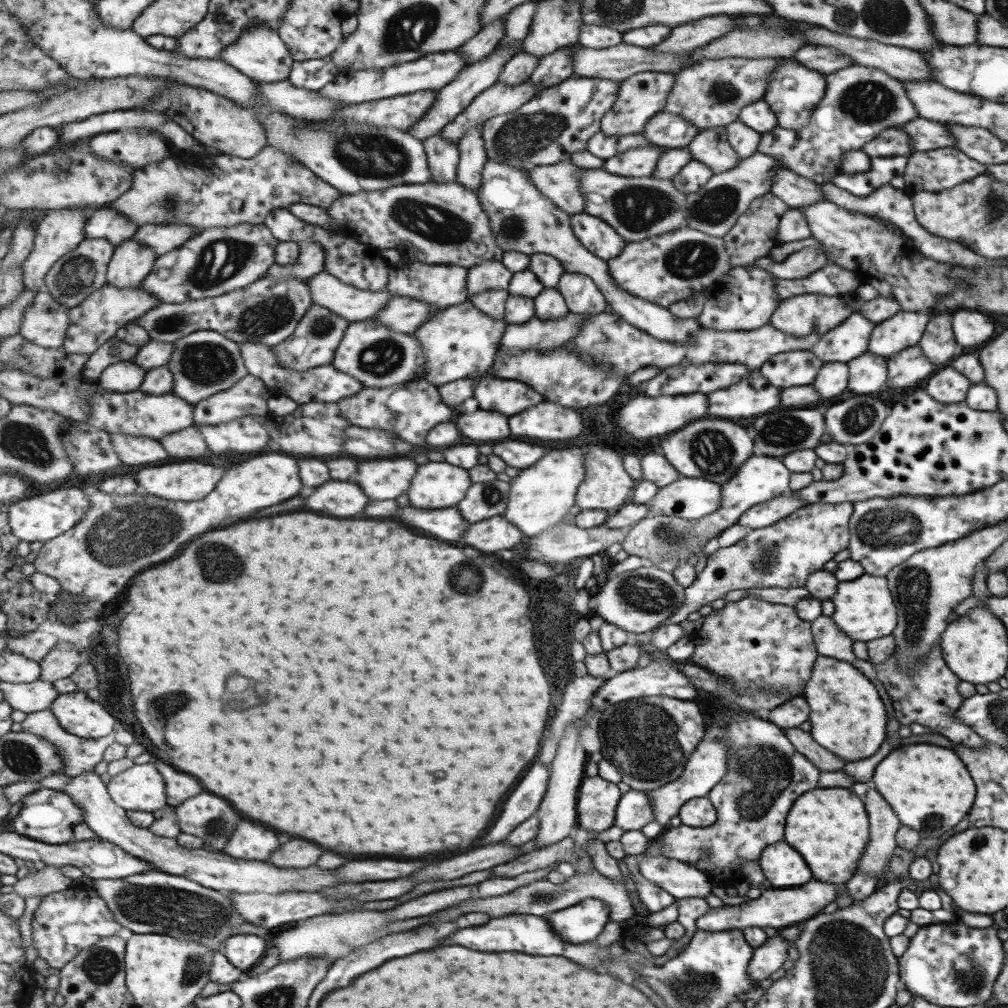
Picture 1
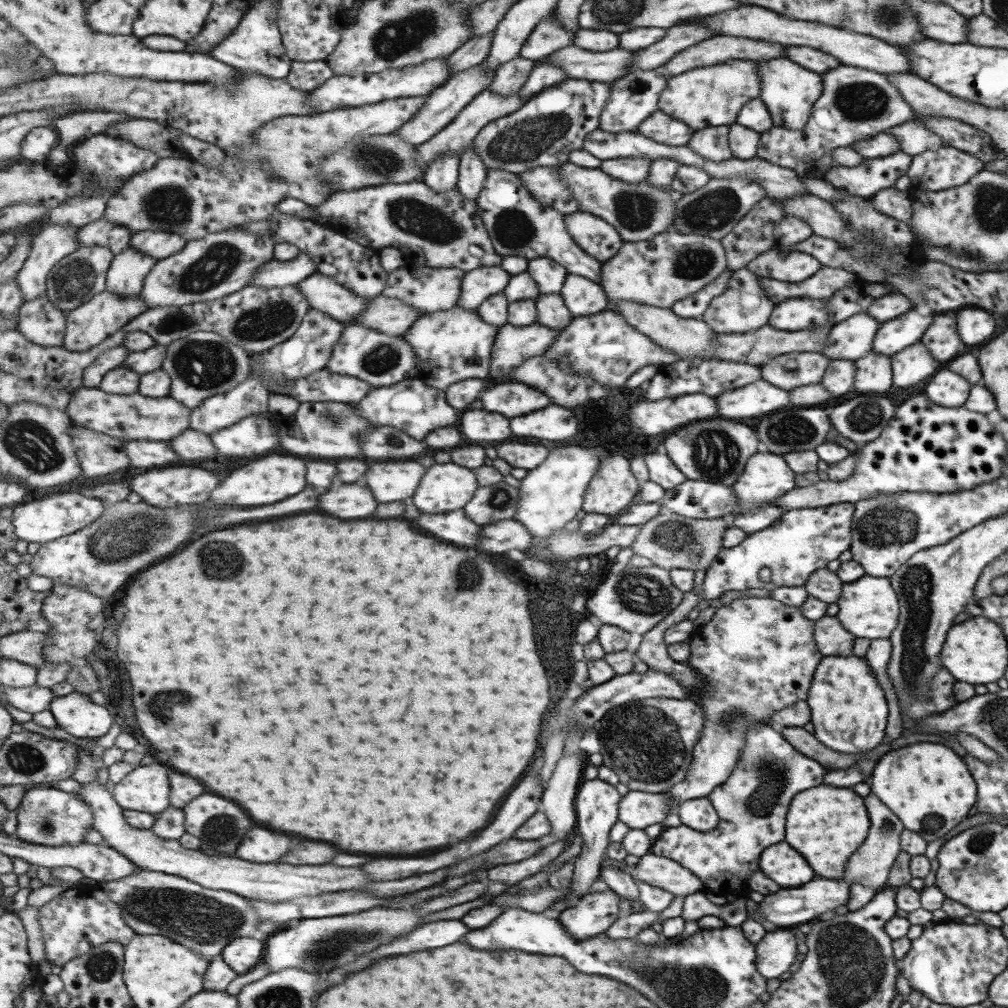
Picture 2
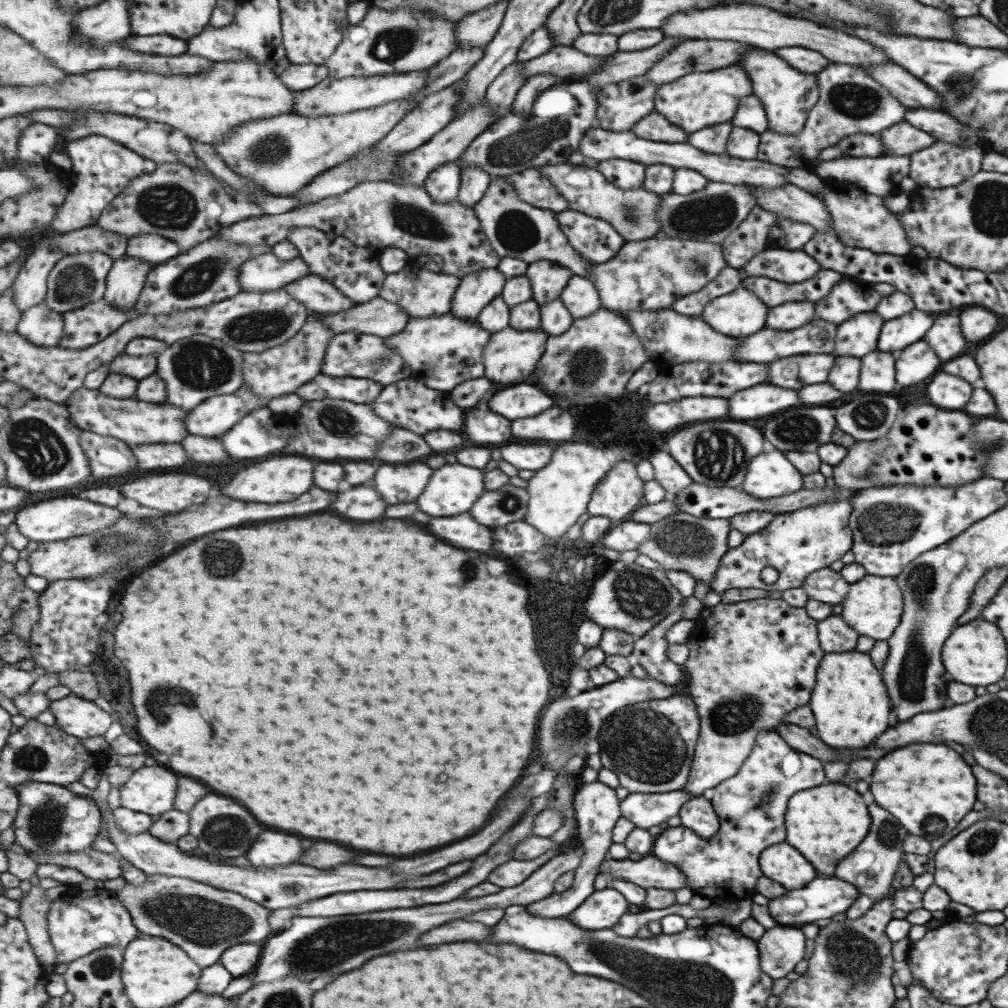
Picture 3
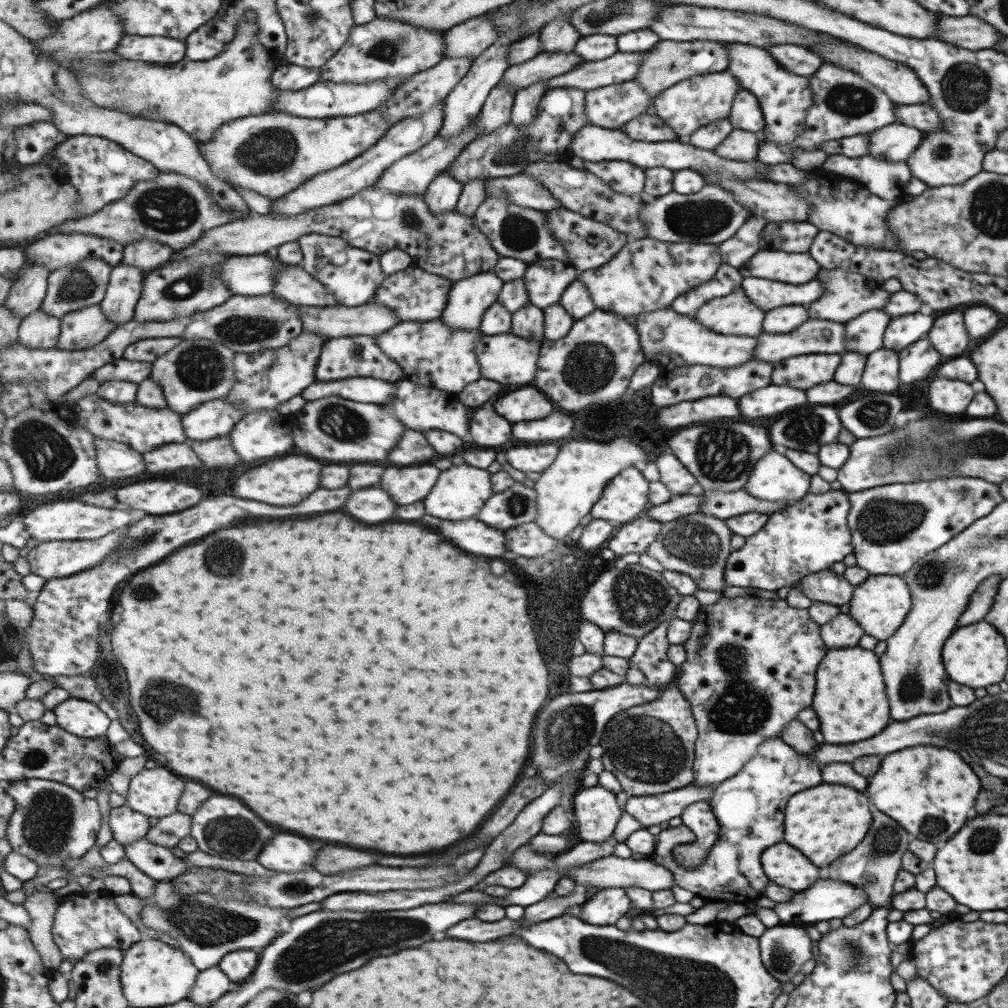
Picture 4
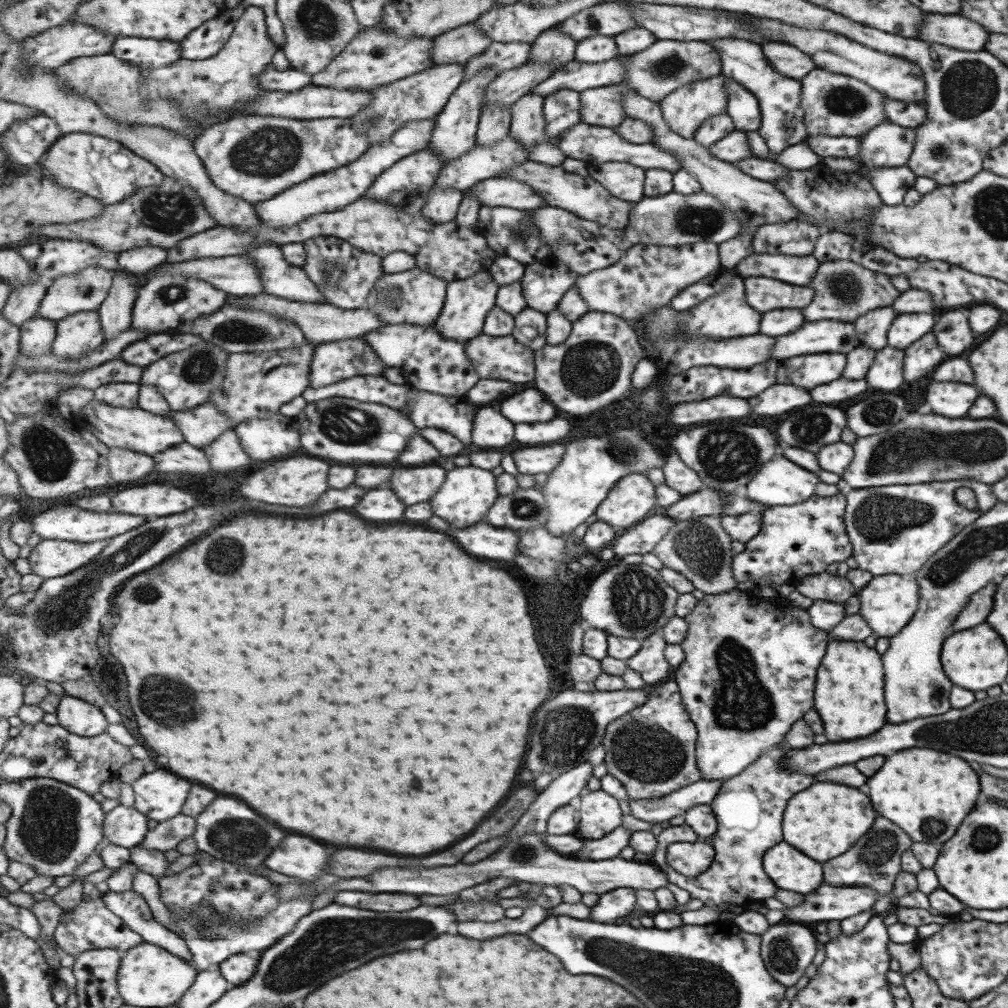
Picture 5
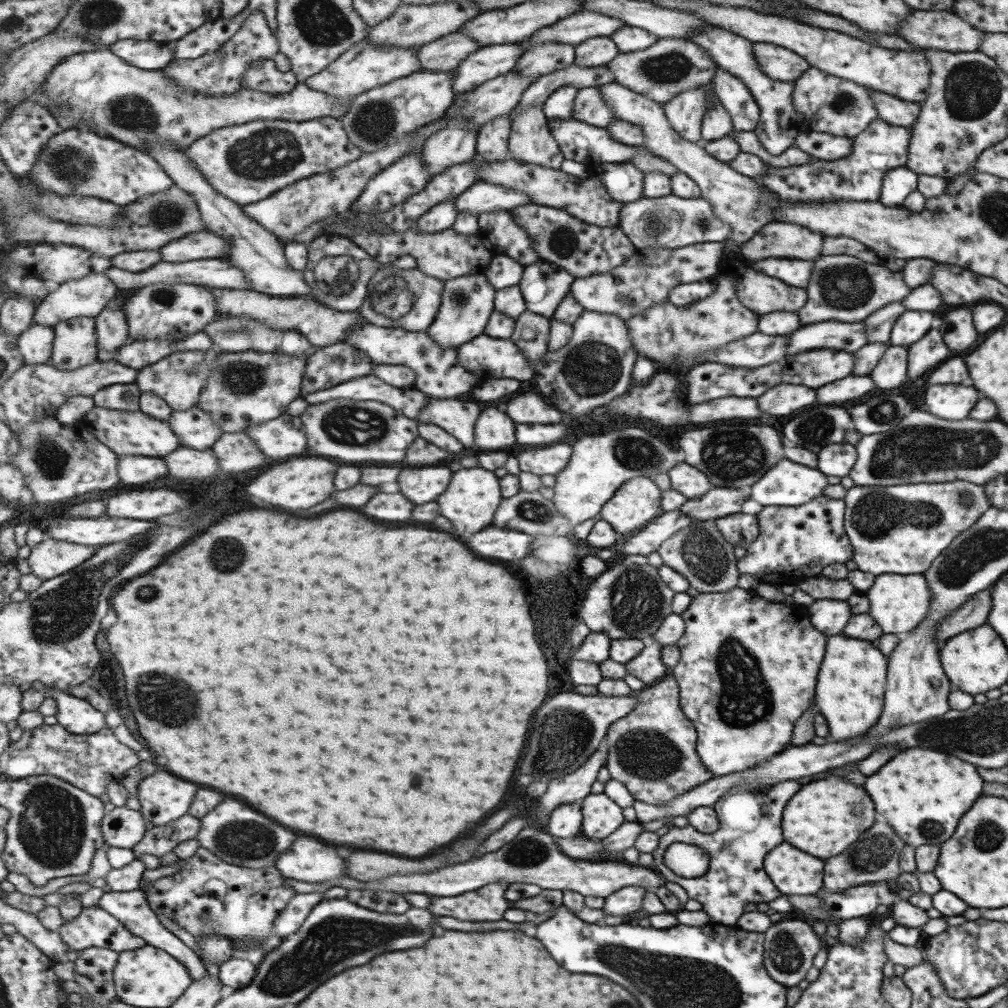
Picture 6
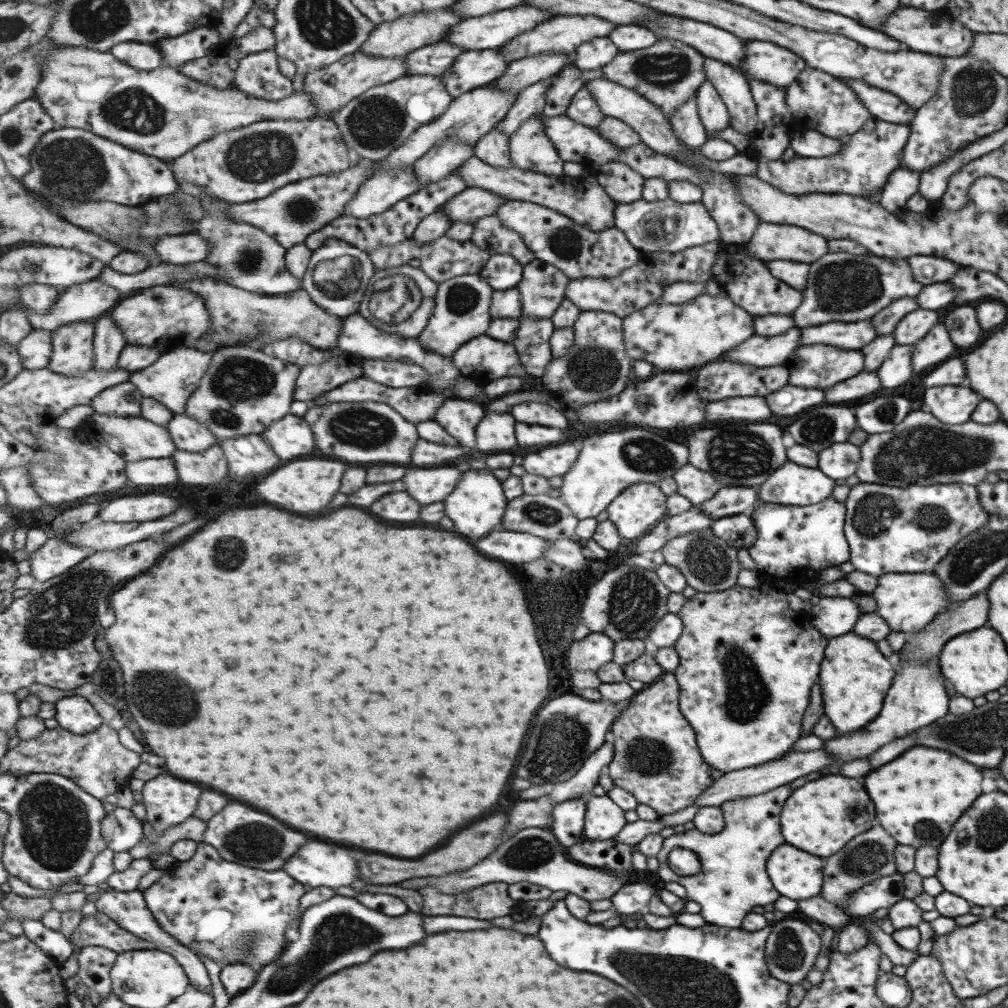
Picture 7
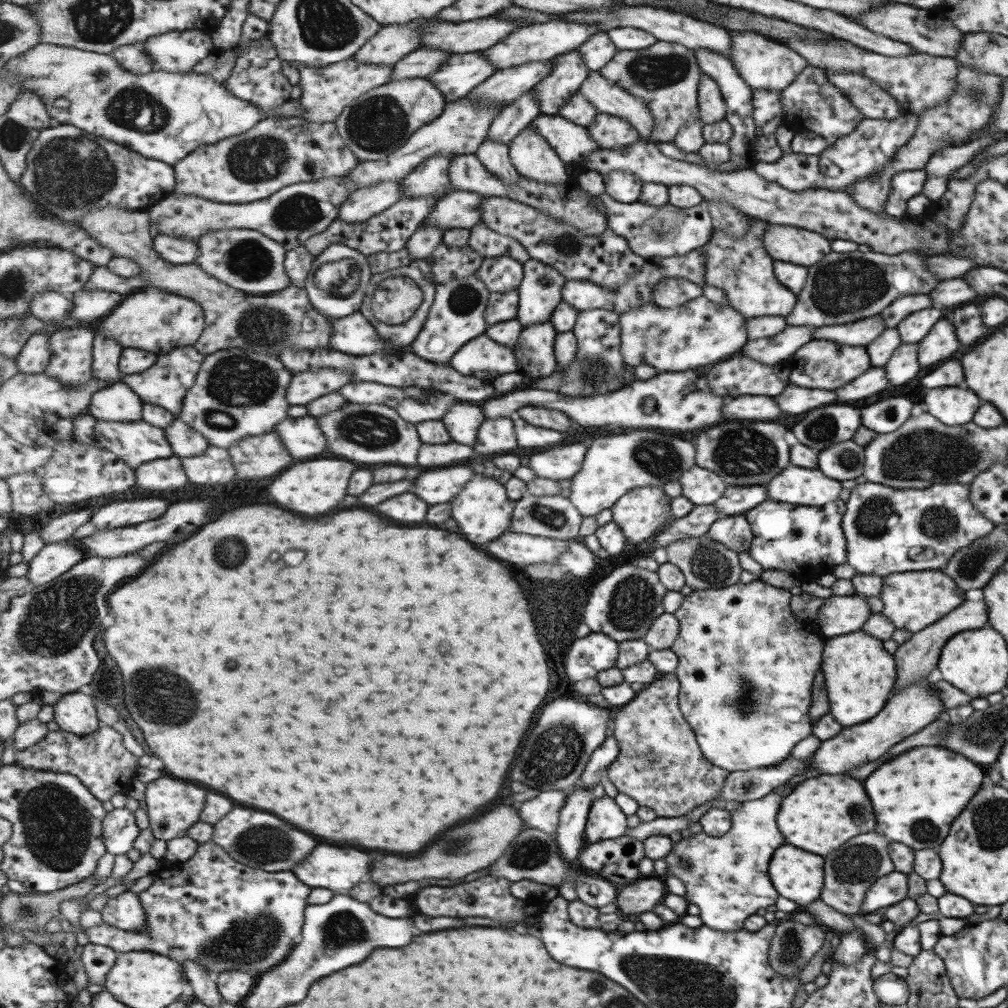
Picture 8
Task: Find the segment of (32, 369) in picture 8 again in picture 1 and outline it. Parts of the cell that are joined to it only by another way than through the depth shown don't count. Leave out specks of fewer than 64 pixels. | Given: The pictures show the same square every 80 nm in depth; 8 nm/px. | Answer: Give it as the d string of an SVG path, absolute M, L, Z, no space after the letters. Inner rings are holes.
M41 290L24 314L21 334L31 342L56 349L63 347L71 322L71 308Z

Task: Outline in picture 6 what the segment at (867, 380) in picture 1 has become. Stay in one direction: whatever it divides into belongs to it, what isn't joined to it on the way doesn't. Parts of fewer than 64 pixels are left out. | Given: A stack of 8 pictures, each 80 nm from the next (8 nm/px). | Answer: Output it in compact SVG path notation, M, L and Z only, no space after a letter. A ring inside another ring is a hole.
M893 346L885 350L881 360L877 361L877 366L869 373L871 380L875 383L876 390L889 390L897 388L907 380L907 350L904 346Z

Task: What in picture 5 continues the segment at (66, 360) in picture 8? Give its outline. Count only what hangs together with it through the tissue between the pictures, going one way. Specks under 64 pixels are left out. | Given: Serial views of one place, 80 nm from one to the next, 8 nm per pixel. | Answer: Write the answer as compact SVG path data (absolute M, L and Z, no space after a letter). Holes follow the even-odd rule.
M98 310L79 312L57 323L57 338L52 352L79 360L106 342Z

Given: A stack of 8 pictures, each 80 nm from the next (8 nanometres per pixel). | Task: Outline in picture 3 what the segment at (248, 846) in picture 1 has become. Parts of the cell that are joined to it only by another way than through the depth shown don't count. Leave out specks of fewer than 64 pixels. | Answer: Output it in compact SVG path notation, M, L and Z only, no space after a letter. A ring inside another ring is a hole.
M265 832L253 844L247 858L256 866L289 866L297 864L305 848L297 836L287 836L281 832Z

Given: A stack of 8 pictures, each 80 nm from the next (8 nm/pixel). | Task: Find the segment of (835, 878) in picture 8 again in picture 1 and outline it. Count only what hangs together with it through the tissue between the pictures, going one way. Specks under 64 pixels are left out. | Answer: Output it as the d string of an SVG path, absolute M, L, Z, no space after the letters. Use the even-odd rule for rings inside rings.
M867 790L861 802L865 804L869 818L869 842L865 846L865 854L861 854L857 862L857 870L875 876L882 883L883 868L896 847L895 833L899 822L889 804L875 790Z

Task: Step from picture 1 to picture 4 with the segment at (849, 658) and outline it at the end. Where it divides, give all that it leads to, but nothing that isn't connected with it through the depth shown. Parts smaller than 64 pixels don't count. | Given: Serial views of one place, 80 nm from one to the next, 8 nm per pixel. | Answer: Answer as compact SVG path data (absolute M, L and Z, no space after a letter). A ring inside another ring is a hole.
M839 613L829 622L820 625L820 637L827 650L855 646L863 634L863 629L847 613Z

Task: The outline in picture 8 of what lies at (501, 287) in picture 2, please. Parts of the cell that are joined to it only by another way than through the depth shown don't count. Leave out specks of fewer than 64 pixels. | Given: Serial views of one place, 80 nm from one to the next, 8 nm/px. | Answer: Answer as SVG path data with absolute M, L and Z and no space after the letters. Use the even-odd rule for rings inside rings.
M477 275L457 278L447 284L438 283L436 299L425 326L411 345L415 355L433 363L449 362L462 349L462 346L486 334L489 328L486 310L490 293L488 286Z

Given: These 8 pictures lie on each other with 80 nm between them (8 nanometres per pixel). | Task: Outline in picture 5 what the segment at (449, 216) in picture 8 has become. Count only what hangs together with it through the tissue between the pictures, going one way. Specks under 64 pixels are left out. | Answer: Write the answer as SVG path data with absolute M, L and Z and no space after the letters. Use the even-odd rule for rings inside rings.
M501 176L481 181L472 187L472 196L476 196L482 206L503 206L530 211L549 205L532 186Z

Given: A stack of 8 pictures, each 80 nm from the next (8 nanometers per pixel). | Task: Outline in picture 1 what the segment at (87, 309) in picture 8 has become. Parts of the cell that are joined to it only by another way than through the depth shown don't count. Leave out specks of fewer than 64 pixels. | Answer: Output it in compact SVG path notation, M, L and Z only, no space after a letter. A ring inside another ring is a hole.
M85 238L84 241L59 262L56 262L46 278L46 290L57 302L75 308L94 292L106 285L108 266L112 261L116 248L106 238Z

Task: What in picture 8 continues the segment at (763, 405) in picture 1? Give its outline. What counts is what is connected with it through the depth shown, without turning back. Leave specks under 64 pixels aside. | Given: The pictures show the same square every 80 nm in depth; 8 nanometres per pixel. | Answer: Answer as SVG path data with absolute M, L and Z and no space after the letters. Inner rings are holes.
M787 386L779 396L773 396L781 412L787 414L801 414L817 406L831 404L835 400L835 392L831 390L813 390L813 388L799 388Z

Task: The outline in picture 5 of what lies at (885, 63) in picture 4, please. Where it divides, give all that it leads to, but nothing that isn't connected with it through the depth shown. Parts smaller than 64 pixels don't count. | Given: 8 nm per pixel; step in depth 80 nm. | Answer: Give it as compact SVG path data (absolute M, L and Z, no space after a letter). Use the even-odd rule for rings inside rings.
M733 14L741 20L753 20L753 28L759 30L769 42L785 42L789 46L797 46L797 50L807 54L816 68L823 68L833 74L842 74L864 82L883 96L901 102L922 103L924 100L924 82L921 69L913 62L871 50L868 46L855 42L842 34L835 34L826 30L803 30L777 22L765 20L745 14Z

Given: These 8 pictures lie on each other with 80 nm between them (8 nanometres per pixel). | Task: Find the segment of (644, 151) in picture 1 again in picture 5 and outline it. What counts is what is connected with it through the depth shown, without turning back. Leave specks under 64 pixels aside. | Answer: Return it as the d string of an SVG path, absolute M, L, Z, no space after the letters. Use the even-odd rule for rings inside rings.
M630 162L592 163L587 167L589 174L603 186L608 187L617 198L636 203L645 197L647 171Z

